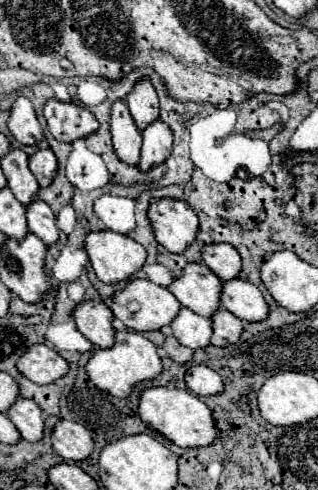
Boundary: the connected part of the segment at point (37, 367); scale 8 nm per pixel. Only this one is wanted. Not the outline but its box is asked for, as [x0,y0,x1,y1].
[17,345,69,385]

